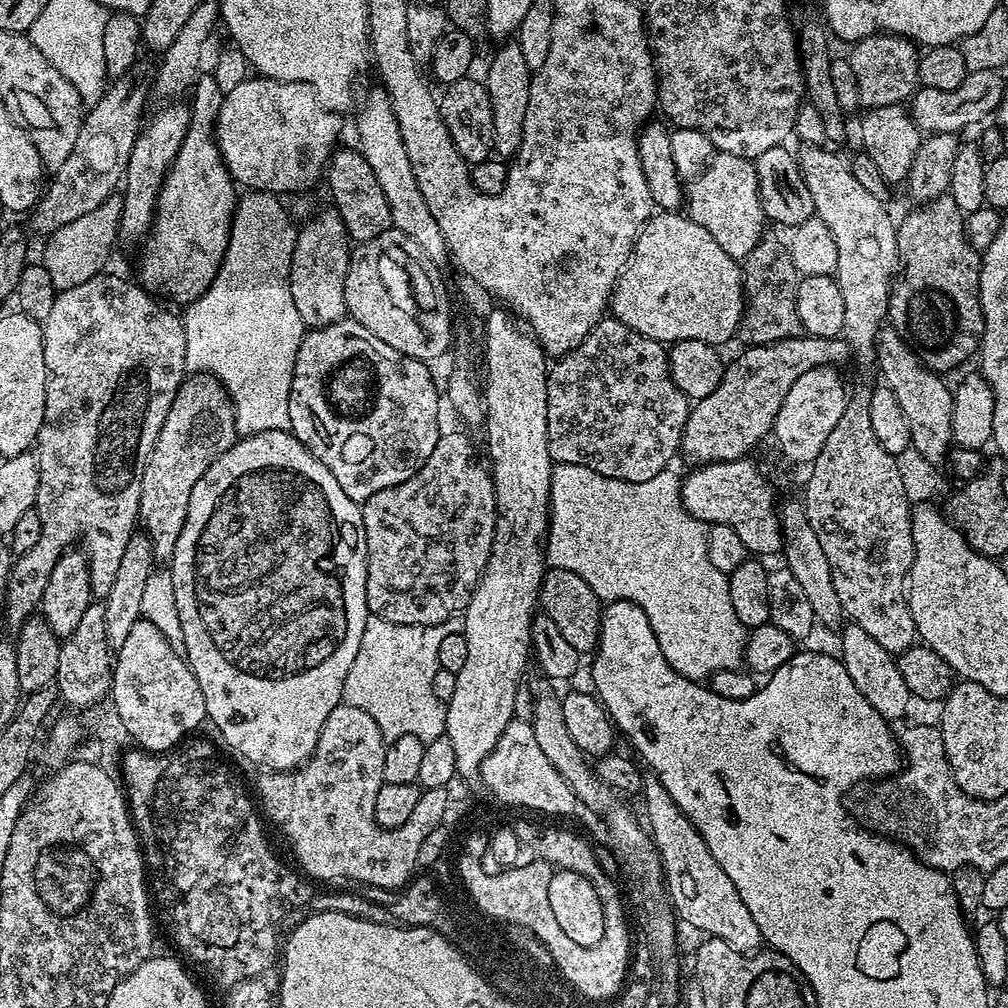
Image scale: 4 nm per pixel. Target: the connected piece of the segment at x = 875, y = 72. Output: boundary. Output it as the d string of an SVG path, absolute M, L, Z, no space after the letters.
M879 31L855 41L851 48L852 53L847 53L846 59L850 62L850 70L854 70L860 103L865 109L911 101L920 78L920 56L913 41L906 36L895 36L893 32Z

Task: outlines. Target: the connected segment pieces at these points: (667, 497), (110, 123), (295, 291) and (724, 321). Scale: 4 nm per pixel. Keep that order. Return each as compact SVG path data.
M553 464L550 478L550 502L548 503L550 515L546 537L546 564L548 568L561 568L578 574L578 578L582 578L591 586L601 602L628 600L632 604L637 604L646 614L646 618L650 618L650 626L658 638L658 646L666 662L670 662L674 671L688 680L704 682L714 672L740 668L744 664L744 647L748 642L748 632L742 626L742 622L738 622L738 614L734 614L734 606L730 603L727 575L722 570L717 570L710 562L710 554L706 554L708 534L704 521L695 520L684 508L680 497L681 483L681 477L679 475L676 477L672 470L659 472L654 478L650 478L650 482L622 482L614 478L606 478L586 466Z
M124 75L115 81L116 84L107 89L99 100L95 101L87 109L84 117L84 125L80 128L78 142L74 142L74 150L62 166L54 169L56 176L52 180L52 185L45 187L42 197L37 200L36 207L31 209L32 216L31 231L37 232L41 238L47 238L52 233L57 232L62 226L68 226L70 222L77 220L82 214L88 214L90 210L96 210L106 198L110 198L121 187L124 171L130 158L130 150L134 150L134 142L140 137L140 130L144 116L144 103L150 100L150 88L147 83L140 80L131 80L131 75Z
M325 206L313 220L306 221L304 228L302 224L302 227L297 231L294 254L288 267L288 285L290 286L290 298L294 298L294 307L298 309L298 314L302 318L305 329L325 328L334 322L345 319L344 283L346 282L349 255L348 232L344 228L342 218L331 206Z
M661 211L653 215L636 239L632 257L612 292L610 312L615 319L630 326L630 330L646 334L646 338L661 342L697 340L724 346L731 336L733 339L737 335L740 320L744 317L744 278L741 265L730 254L726 254L726 250L722 250L714 238L710 238L710 230L691 220L687 214Z

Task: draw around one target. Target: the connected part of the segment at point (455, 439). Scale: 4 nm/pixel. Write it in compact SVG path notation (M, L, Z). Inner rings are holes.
M445 431L440 441L434 446L434 454L426 458L426 462L406 482L398 486L390 486L386 490L378 490L369 500L363 501L364 529L366 530L366 602L371 615L382 618L386 622L399 624L441 624L444 620L451 620L457 614L463 613L468 607L472 592L478 586L480 575L484 572L486 562L490 558L490 550L496 533L496 488L492 485L492 478L487 467L480 465L476 457L476 448L468 436L460 432Z

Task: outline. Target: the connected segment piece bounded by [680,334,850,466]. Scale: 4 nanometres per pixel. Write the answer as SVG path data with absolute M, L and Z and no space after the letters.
M801 335L791 340L779 340L776 344L758 344L743 349L744 353L736 361L729 363L724 369L724 381L706 398L695 401L691 405L684 423L684 437L680 439L680 452L689 460L689 465L717 464L727 460L742 460L749 455L748 451L776 427L778 410L782 410L782 401L790 391L790 386L806 374L806 370L814 370L825 366L841 366L850 360L848 341L843 338L826 336Z

